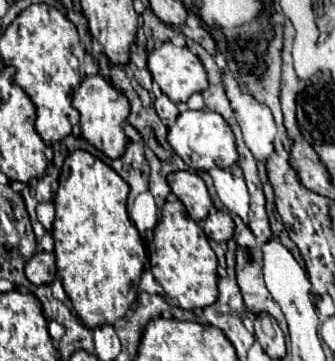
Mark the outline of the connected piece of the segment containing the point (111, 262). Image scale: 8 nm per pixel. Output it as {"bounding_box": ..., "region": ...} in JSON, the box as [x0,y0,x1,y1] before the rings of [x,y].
{"bounding_box":[51,150,147,330],"region":[[[75,150],[65,158],[59,176],[59,190],[55,196],[57,216],[51,230],[55,238],[53,252],[57,258],[57,274],[73,304],[73,310],[91,330],[103,324],[113,326],[119,318],[125,318],[127,310],[135,302],[135,296],[139,296],[139,278],[147,260],[147,252],[137,228],[127,216],[127,194],[127,182],[113,168],[93,158],[89,152]]]}

